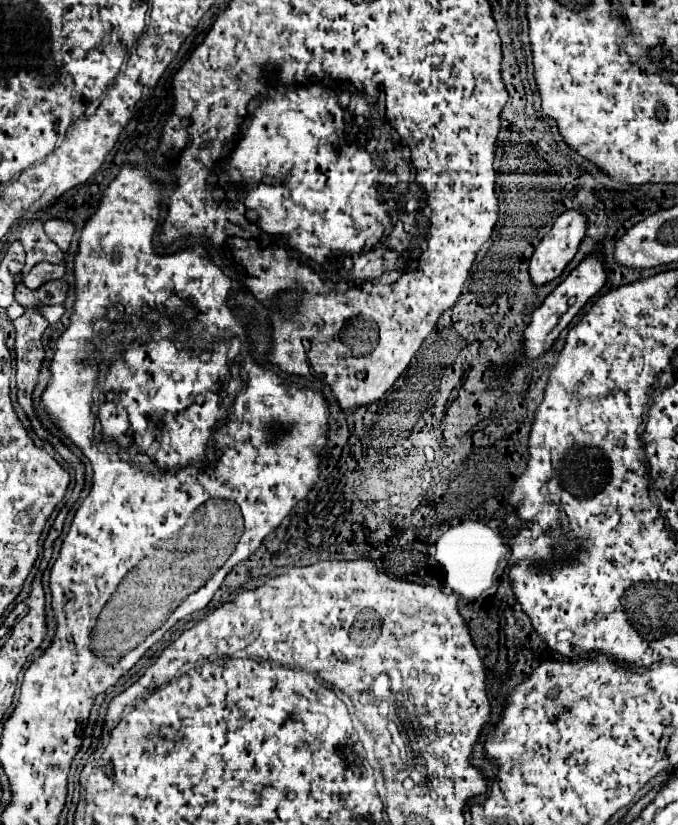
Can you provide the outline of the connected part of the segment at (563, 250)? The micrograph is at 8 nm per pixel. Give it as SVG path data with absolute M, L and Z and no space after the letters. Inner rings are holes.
M568 210L554 222L552 230L542 238L530 260L532 282L542 286L562 274L574 258L586 234L586 216L582 210Z

